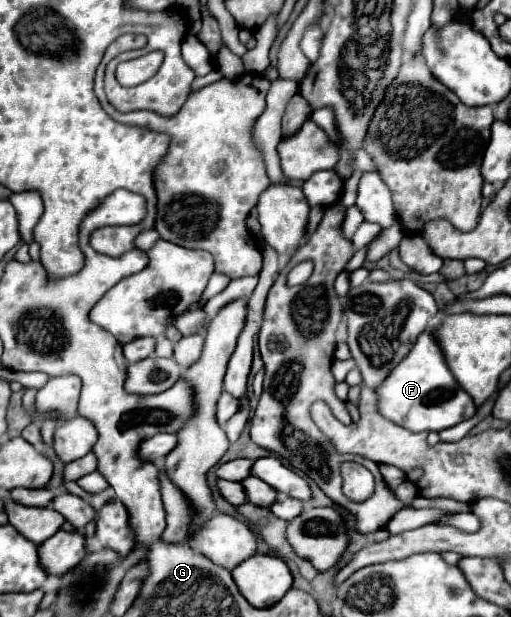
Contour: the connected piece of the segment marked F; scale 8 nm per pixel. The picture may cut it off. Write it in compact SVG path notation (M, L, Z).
M423 332L411 348L411 352L405 356L405 360L401 360L401 364L393 368L387 380L381 382L381 388L375 390L377 410L387 420L393 420L403 428L409 428L411 432L439 432L471 418L477 412L477 406L471 400L471 396L457 386L457 380L453 378L443 360L441 348L429 332Z

